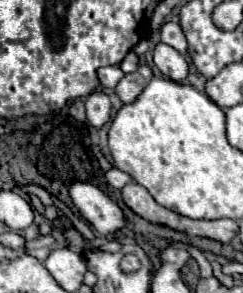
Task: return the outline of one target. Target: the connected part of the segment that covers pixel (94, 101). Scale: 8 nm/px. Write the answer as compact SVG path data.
M92 92L86 98L86 118L94 128L102 128L110 120L110 100L102 92Z

